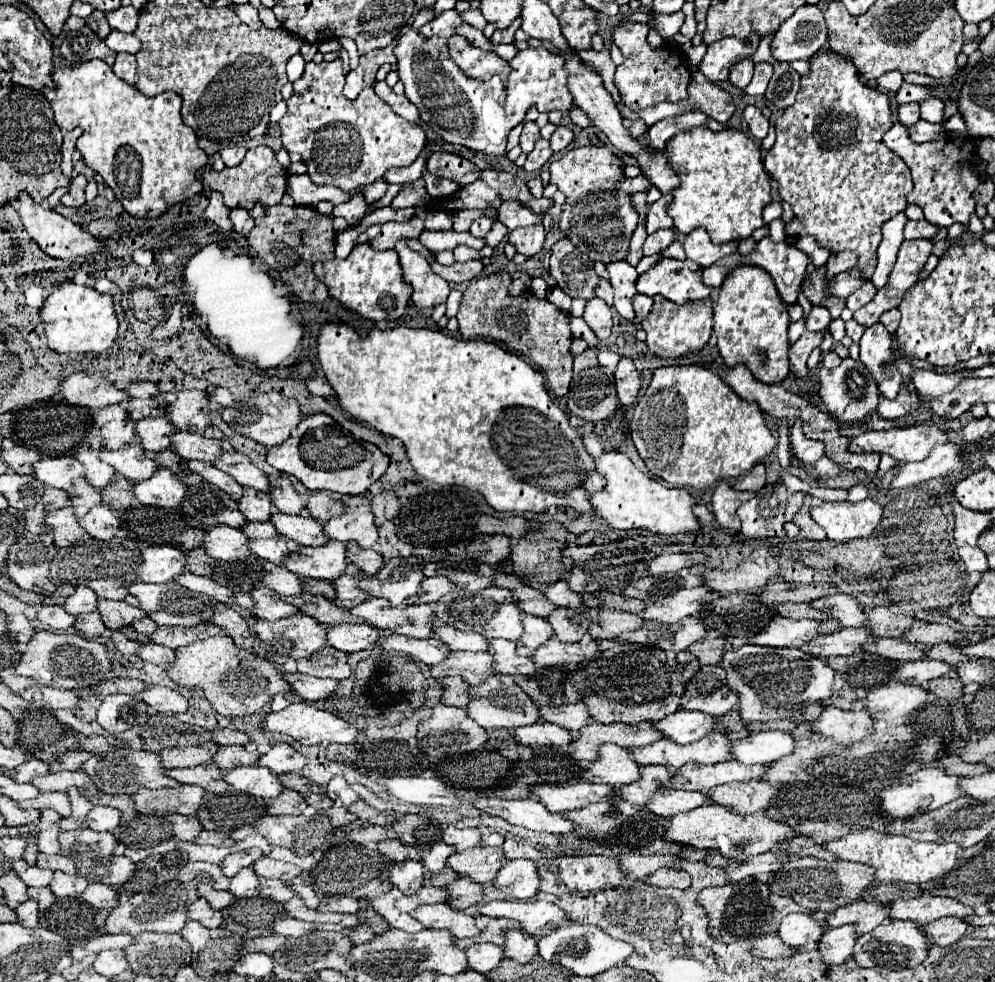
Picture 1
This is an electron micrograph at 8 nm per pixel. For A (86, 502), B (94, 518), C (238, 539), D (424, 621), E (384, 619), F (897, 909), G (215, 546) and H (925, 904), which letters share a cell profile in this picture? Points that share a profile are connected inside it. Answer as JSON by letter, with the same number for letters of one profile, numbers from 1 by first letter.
{"A":1,"B":2,"C":3,"D":4,"E":4,"F":5,"G":3,"H":5}

